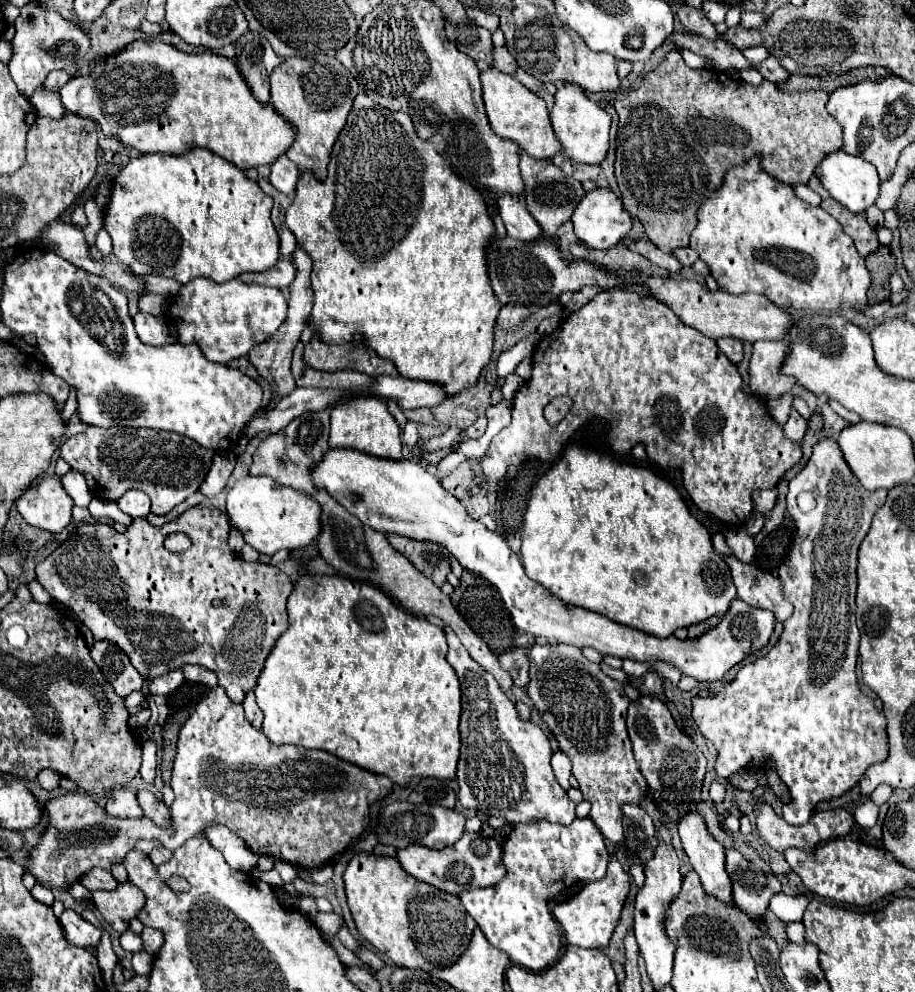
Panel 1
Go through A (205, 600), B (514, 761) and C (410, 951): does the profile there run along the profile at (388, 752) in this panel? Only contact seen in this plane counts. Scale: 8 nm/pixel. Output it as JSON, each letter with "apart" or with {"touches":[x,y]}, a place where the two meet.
{"A":{"touches":[277,637]},"B":{"touches":[460,700]},"C":"apart"}

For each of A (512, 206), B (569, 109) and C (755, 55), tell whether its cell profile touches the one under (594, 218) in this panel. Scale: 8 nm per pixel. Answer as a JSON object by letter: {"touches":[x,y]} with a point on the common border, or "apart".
{"A":"apart","B":"apart","C":"apart"}

